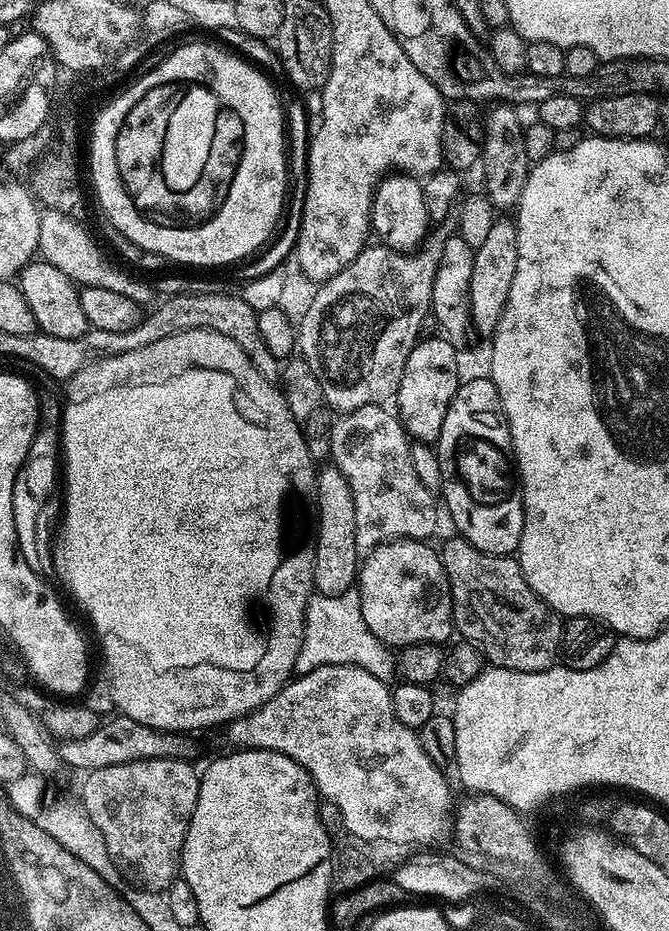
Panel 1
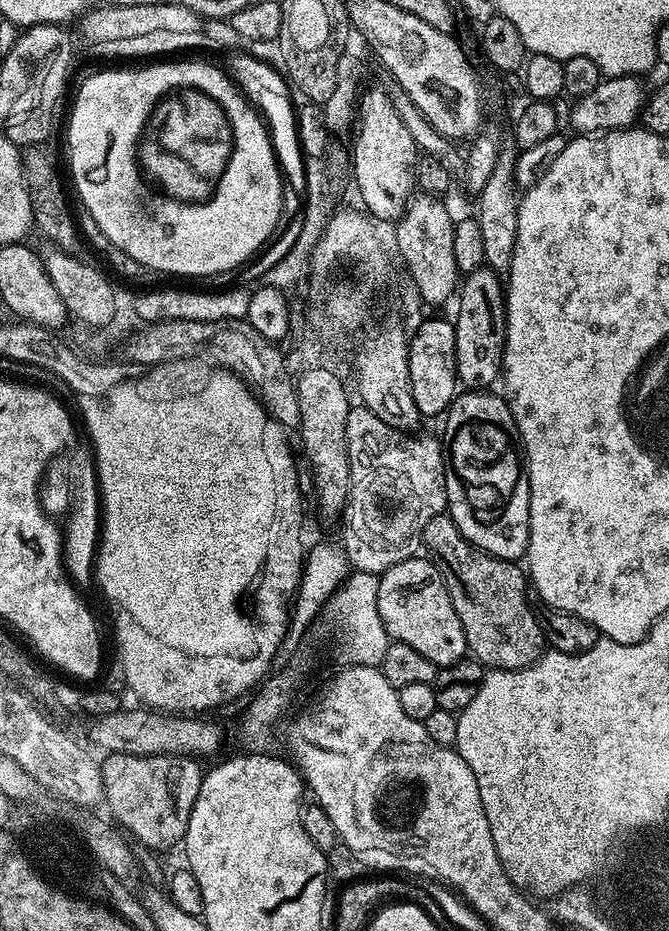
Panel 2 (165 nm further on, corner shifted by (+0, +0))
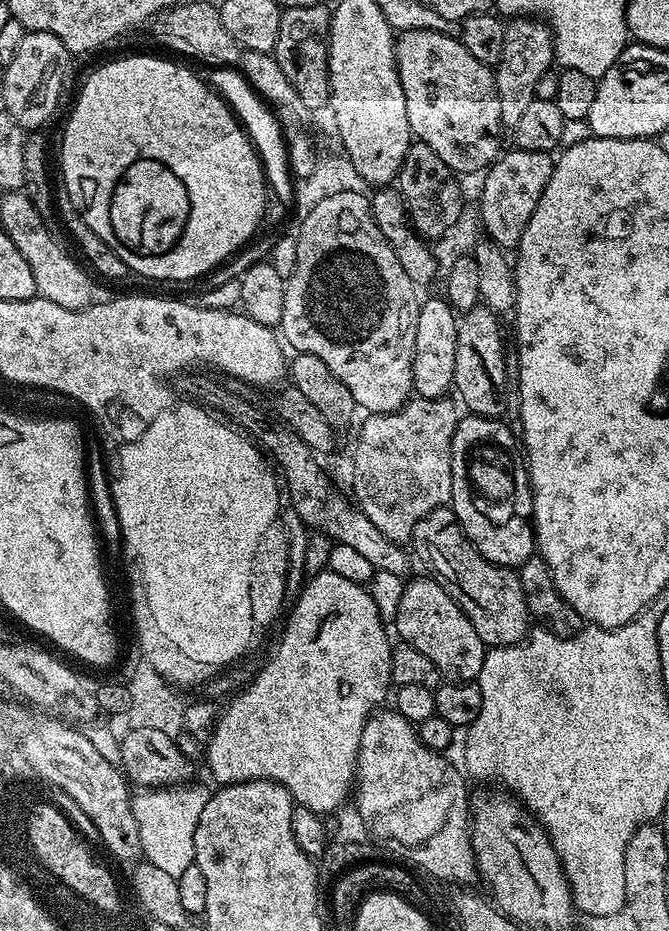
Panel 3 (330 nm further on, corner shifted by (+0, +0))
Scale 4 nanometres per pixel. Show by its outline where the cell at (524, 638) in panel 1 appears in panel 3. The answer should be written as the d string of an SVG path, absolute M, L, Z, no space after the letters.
M451 507L430 510L418 526L414 526L412 540L428 544L428 560L437 577L446 585L454 602L470 618L470 626L478 630L478 638L488 648L510 648L529 635L530 617L526 598L522 594L519 575L511 567L495 564L468 541Z

